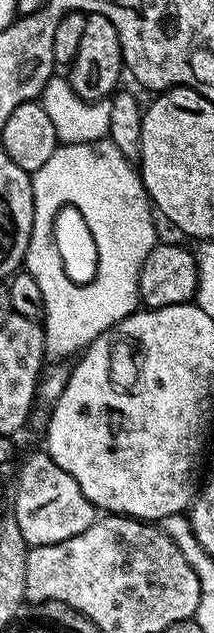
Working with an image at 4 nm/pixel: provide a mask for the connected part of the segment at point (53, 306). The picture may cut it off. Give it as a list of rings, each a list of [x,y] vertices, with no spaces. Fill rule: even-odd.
[[[134,162],[129,164],[129,175],[113,177],[113,181],[105,181],[105,189],[89,189],[89,193],[91,191],[95,193],[97,203],[81,201],[78,205],[85,207],[83,211],[99,243],[99,278],[90,285],[73,285],[63,268],[61,253],[55,247],[54,225],[56,217],[67,204],[77,205],[77,189],[75,193],[69,193],[67,189],[33,187],[33,233],[25,249],[23,267],[41,289],[41,322],[47,342],[46,354],[55,361],[66,360],[66,355],[74,351],[82,352],[98,335],[115,327],[125,317],[135,314],[140,306],[141,265],[145,265],[145,257],[149,257],[157,242],[157,215],[143,187],[143,176]]]

